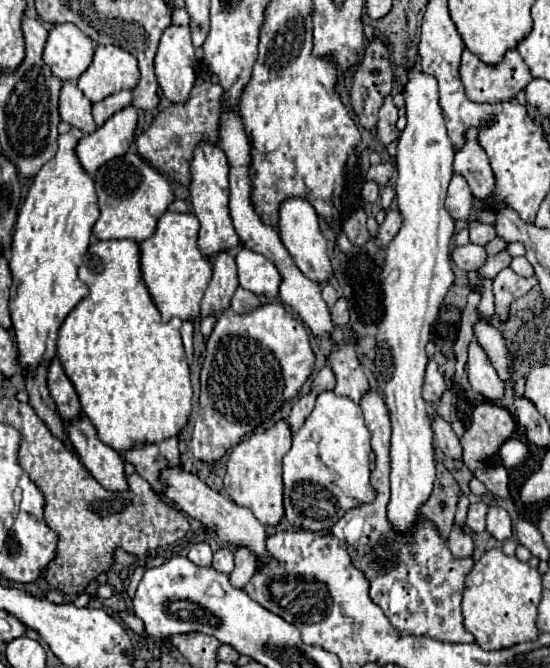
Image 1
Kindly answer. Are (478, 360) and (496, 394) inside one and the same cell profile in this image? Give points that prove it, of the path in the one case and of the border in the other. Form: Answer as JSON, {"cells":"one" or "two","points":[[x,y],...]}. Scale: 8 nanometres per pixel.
{"cells":"one","points":[[479,379]]}

